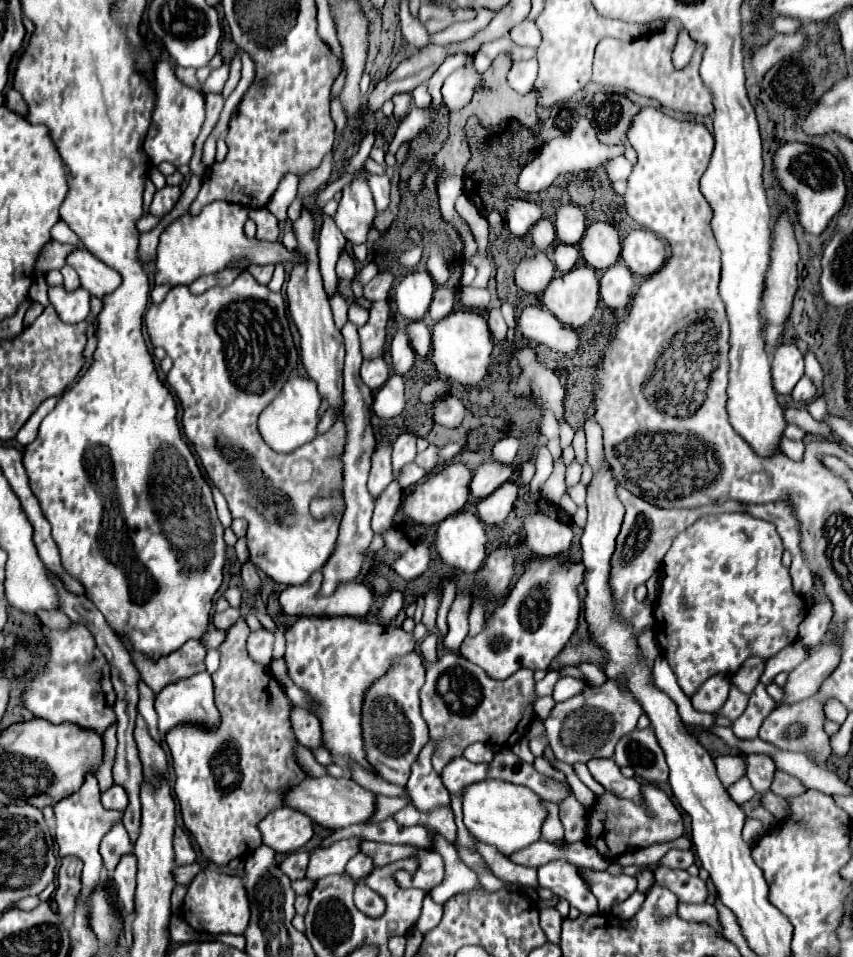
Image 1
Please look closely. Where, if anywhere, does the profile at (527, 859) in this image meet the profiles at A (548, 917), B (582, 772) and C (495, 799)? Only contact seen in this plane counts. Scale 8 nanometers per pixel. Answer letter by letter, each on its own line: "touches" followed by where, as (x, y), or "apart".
A: apart
B: apart
C: touches (524, 848)

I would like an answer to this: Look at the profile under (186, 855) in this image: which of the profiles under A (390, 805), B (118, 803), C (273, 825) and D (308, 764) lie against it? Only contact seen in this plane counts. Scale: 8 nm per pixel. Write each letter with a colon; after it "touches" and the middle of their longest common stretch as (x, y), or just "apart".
A: apart
B: apart
C: apart
D: apart

